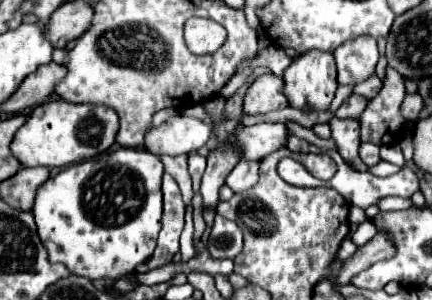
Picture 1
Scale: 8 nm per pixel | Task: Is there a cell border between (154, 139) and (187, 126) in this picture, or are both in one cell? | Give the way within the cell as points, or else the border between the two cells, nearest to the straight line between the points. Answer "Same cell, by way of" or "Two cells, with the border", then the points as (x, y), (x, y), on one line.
Same cell, by way of (170, 131)

